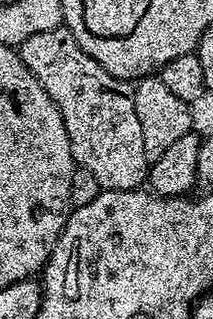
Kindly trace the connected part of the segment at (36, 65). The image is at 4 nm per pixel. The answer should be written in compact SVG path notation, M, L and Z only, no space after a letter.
M68 26L39 32L23 40L19 48L23 64L39 80L63 116L73 161L91 172L102 190L135 190L146 181L150 163L143 152L143 128L135 113L134 83L111 76L75 40Z

